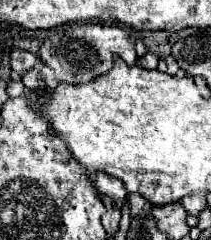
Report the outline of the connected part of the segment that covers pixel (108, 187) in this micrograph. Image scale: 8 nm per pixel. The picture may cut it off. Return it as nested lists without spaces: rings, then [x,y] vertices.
[[[96,173],[96,181],[94,181],[94,185],[98,187],[100,193],[112,197],[114,203],[116,203],[118,207],[124,205],[128,191],[126,191],[124,183],[122,183],[118,177],[112,177],[112,175],[106,175],[106,173]]]

